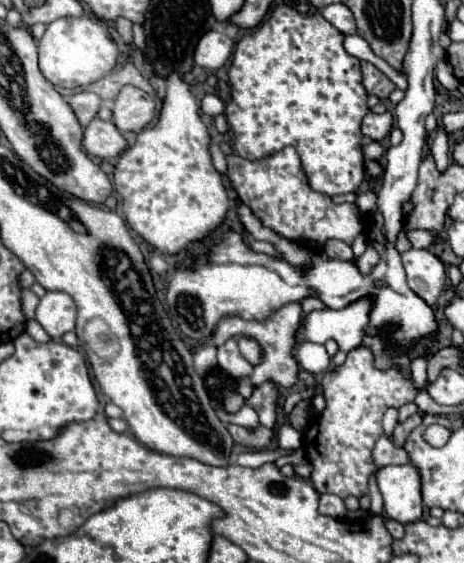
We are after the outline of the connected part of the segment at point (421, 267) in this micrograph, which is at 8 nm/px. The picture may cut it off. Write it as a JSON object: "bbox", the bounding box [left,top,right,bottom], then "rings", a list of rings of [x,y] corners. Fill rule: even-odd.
{"bbox":[401,248,445,306],"rings":[[[411,248],[401,254],[409,288],[423,298],[429,306],[435,306],[445,286],[445,264],[429,250]]]}

